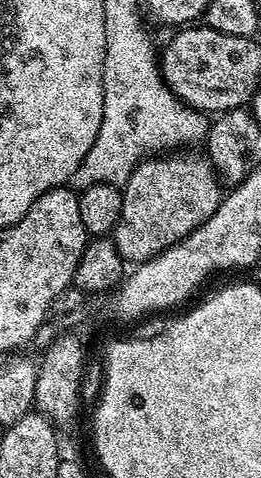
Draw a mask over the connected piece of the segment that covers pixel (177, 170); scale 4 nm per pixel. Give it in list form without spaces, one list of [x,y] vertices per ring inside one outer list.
[[[152,155],[140,161],[137,168],[129,175],[127,183],[122,186],[121,219],[115,224],[113,240],[124,262],[140,263],[161,255],[167,248],[185,239],[195,228],[201,227],[222,203],[225,194],[224,186],[206,156],[179,156],[183,155]]]

